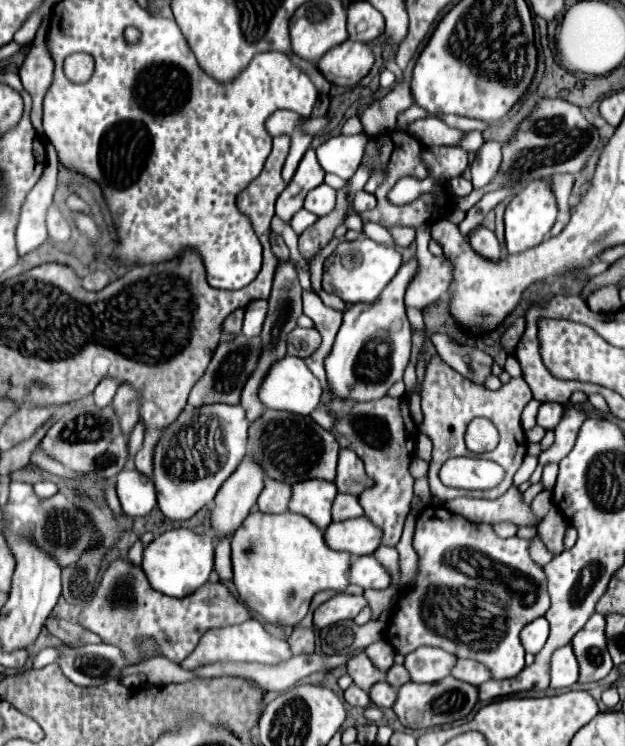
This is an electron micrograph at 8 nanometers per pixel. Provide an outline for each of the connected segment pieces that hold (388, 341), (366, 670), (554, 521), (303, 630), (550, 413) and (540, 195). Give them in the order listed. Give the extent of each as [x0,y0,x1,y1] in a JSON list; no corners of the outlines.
[[324,255,416,401],[346,653,386,691],[538,506,568,555],[288,627,316,655],[536,403,564,431],[504,181,556,253]]

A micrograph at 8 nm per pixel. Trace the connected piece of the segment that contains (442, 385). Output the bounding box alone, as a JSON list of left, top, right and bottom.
[420,355,532,503]

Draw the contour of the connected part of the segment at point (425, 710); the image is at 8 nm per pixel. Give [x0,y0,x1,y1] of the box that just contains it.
[394,677,478,729]

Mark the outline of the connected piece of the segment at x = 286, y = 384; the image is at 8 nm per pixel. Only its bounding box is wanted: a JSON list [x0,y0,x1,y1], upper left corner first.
[260,357,322,415]

